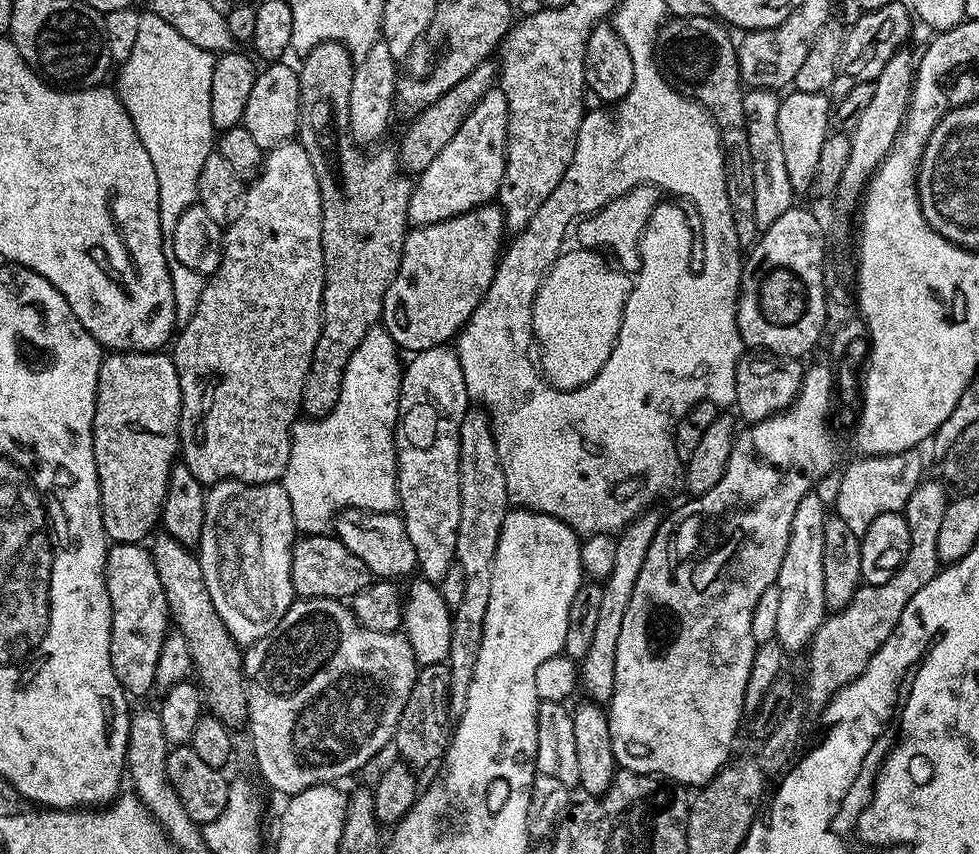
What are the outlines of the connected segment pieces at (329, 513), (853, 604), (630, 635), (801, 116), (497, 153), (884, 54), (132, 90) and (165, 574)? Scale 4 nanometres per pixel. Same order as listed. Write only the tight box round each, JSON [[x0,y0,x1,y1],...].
[[282,325,402,536],[806,478,950,709],[606,364,836,786],[778,91,830,194],[408,87,508,226],[830,2,914,98],[118,14,216,242],[150,534,248,725]]

